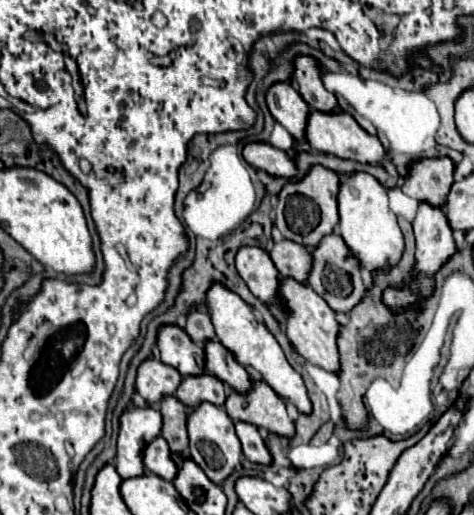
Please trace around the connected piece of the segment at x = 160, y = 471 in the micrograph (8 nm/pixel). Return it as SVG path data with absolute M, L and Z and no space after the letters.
M156 436L146 448L144 448L144 466L148 472L154 472L156 476L164 480L172 480L176 476L176 464L170 460L170 450L164 438Z

